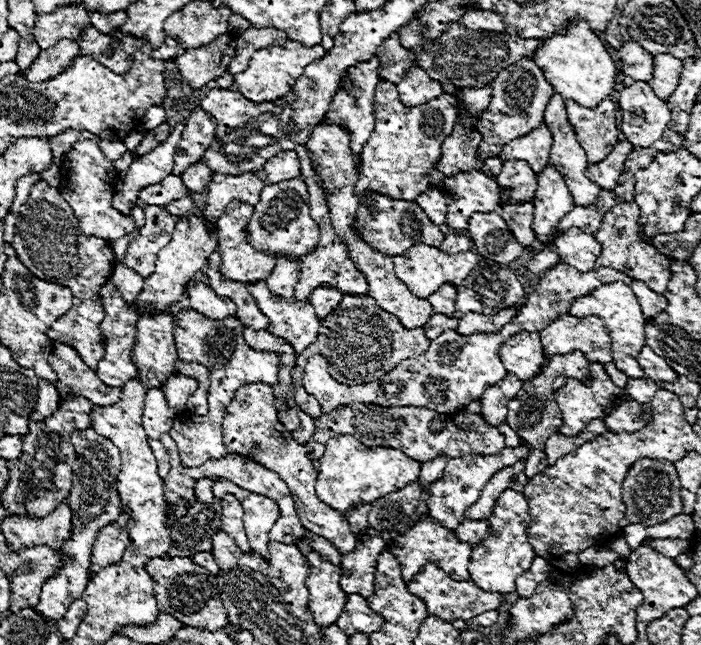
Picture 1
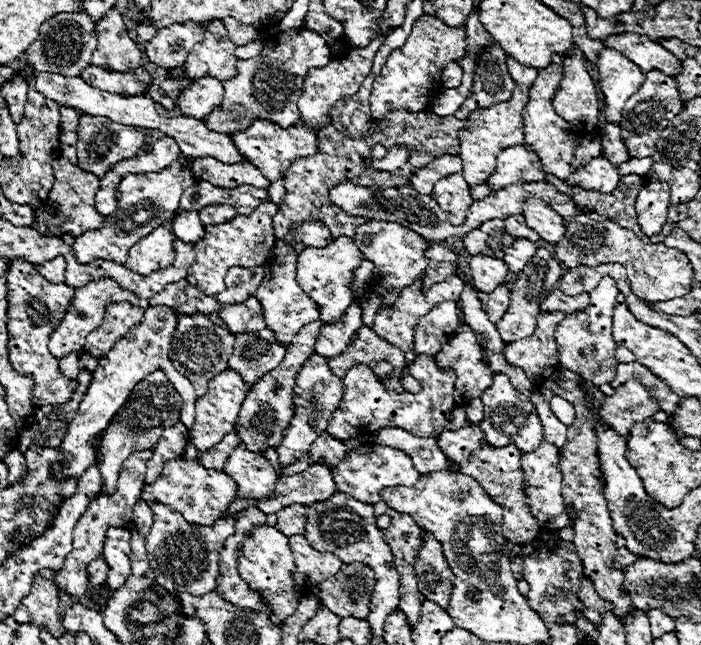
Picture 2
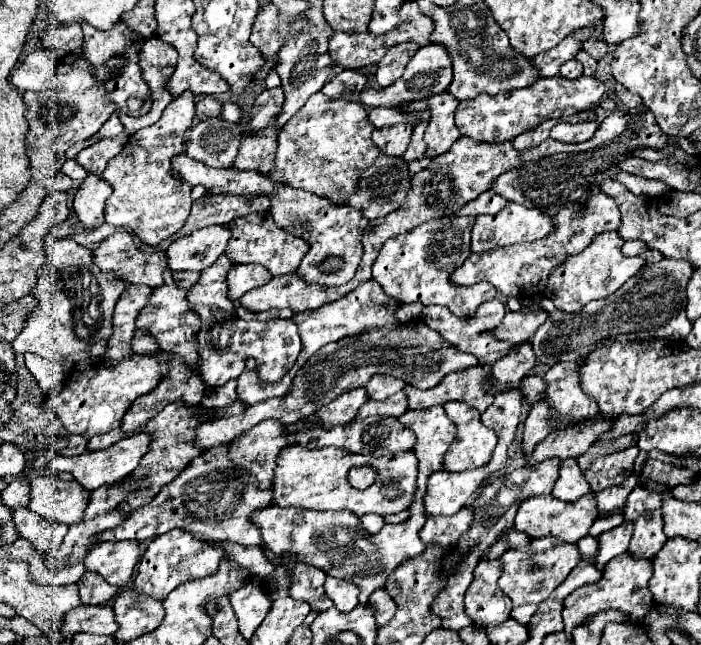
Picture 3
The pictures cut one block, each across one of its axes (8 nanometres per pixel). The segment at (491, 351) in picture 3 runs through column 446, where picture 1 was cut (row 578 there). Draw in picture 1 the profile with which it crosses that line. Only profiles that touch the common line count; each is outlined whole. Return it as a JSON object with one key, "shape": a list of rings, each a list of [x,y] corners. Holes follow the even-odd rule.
{"shape":[[[310,552],[306,558],[312,564],[312,576],[308,578],[308,608],[312,612],[312,618],[320,626],[334,624],[348,598],[348,594],[340,588],[342,568],[328,564],[328,560],[316,556],[316,552]]]}

